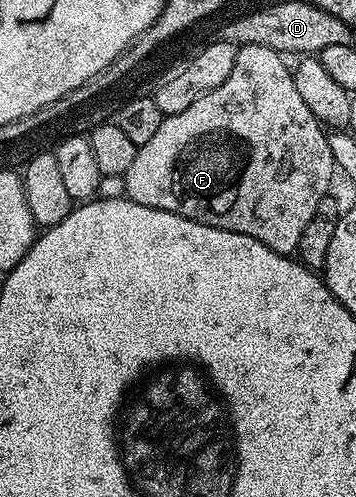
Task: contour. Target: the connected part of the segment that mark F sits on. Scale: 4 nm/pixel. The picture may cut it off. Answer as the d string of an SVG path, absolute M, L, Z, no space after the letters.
M241 45L236 50L234 67L222 87L194 99L186 111L164 118L162 127L145 145L139 146L134 163L123 175L123 192L128 200L182 215L222 231L250 235L266 243L270 251L295 254L302 231L318 211L318 203L329 196L334 164L325 126L302 103L292 69L278 51L261 45Z

